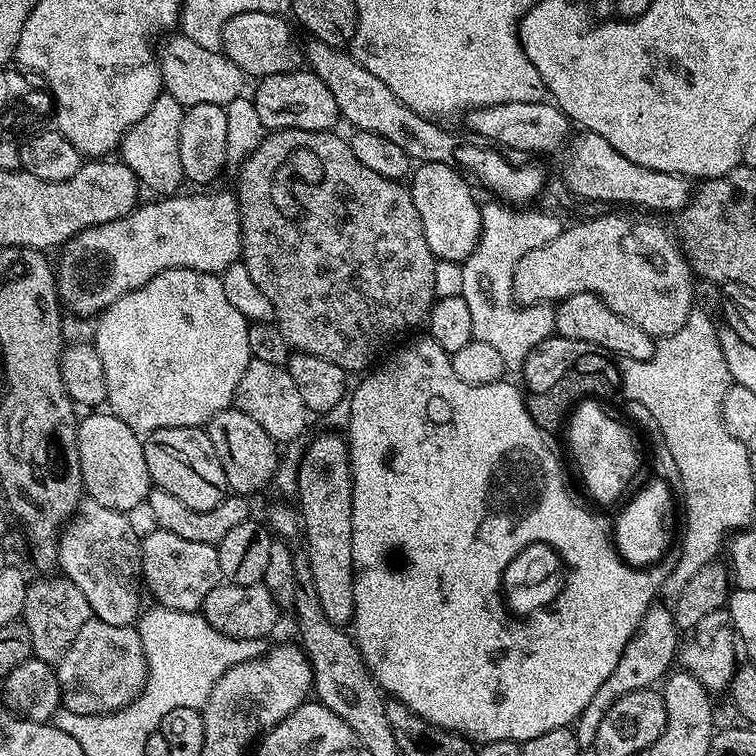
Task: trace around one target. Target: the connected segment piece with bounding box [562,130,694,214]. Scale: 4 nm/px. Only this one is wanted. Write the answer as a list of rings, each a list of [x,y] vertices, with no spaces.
[[[584,130],[581,136],[573,135],[566,148],[568,161],[564,164],[562,177],[573,197],[584,200],[601,200],[604,206],[620,206],[630,204],[631,209],[653,208],[656,212],[675,214],[691,202],[694,195],[694,184],[687,176],[670,174],[666,170],[650,170],[646,166],[638,166],[638,162],[630,162],[630,158],[622,158],[602,134]]]

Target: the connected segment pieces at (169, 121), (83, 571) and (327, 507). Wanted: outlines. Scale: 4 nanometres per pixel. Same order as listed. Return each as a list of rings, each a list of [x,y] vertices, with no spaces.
[[[162,94],[146,114],[120,139],[119,159],[130,170],[134,170],[136,179],[145,189],[148,188],[157,197],[171,196],[181,191],[180,183],[185,183],[181,159],[179,158],[179,130],[182,127],[185,107],[176,99]]]
[[[84,498],[79,508],[64,522],[56,542],[59,571],[82,590],[94,613],[110,626],[135,625],[142,611],[142,536],[132,529],[128,519],[123,512],[115,512],[97,500]]]
[[[324,432],[321,436],[316,436],[308,444],[308,449],[300,456],[300,465],[296,468],[296,496],[300,499],[298,503],[298,515],[302,521],[302,540],[308,543],[308,569],[310,574],[314,574],[314,590],[318,590],[318,598],[322,605],[322,610],[334,626],[347,629],[354,618],[354,574],[352,573],[352,464],[348,460],[348,441],[343,435],[335,436],[332,432]]]

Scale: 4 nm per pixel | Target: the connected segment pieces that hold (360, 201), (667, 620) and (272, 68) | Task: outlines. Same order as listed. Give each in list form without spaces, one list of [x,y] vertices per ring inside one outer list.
[[[293,128],[269,131],[260,145],[239,165],[240,177],[236,180],[234,195],[240,203],[242,262],[246,270],[250,270],[250,278],[254,278],[254,286],[258,286],[258,290],[262,290],[266,298],[270,298],[274,323],[282,330],[282,338],[286,338],[289,349],[314,354],[318,358],[326,358],[326,362],[334,362],[334,366],[342,366],[345,372],[355,374],[360,371],[363,373],[373,363],[371,360],[379,354],[380,347],[387,340],[394,339],[399,332],[414,327],[419,320],[421,323],[427,317],[428,309],[437,299],[434,288],[437,259],[430,250],[430,246],[426,246],[422,218],[418,218],[418,206],[414,206],[411,187],[398,180],[382,178],[382,174],[374,174],[374,170],[362,166],[362,162],[354,158],[351,143],[345,137],[343,140],[342,137],[335,136],[336,134],[332,130],[311,132]]]
[[[660,602],[653,603],[652,607],[646,610],[642,622],[638,622],[630,642],[626,642],[626,650],[622,650],[622,658],[618,658],[614,674],[610,674],[610,678],[606,678],[606,682],[598,686],[594,698],[590,698],[590,706],[586,706],[586,710],[582,710],[576,720],[574,731],[580,745],[591,746],[598,732],[598,722],[602,722],[606,710],[610,710],[610,706],[614,706],[614,702],[618,702],[622,694],[659,685],[669,675],[670,669],[678,660],[680,637],[682,636],[675,624],[673,609],[668,606],[663,608]]]
[[[243,12],[234,14],[222,29],[220,48],[242,69],[250,70],[256,78],[283,72],[295,72],[302,64],[302,48],[292,37],[293,25],[284,21],[283,15],[275,12]]]

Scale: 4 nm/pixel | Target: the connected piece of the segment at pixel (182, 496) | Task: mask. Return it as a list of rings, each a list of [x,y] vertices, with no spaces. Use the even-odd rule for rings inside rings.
[[[203,427],[154,430],[147,433],[143,441],[146,470],[153,485],[166,490],[166,494],[174,494],[174,498],[186,502],[190,510],[214,510],[218,502],[222,502],[224,497],[229,495],[230,489],[226,482],[226,473],[222,470],[222,462],[218,462],[218,454],[214,454],[214,442],[210,442],[207,431]]]

